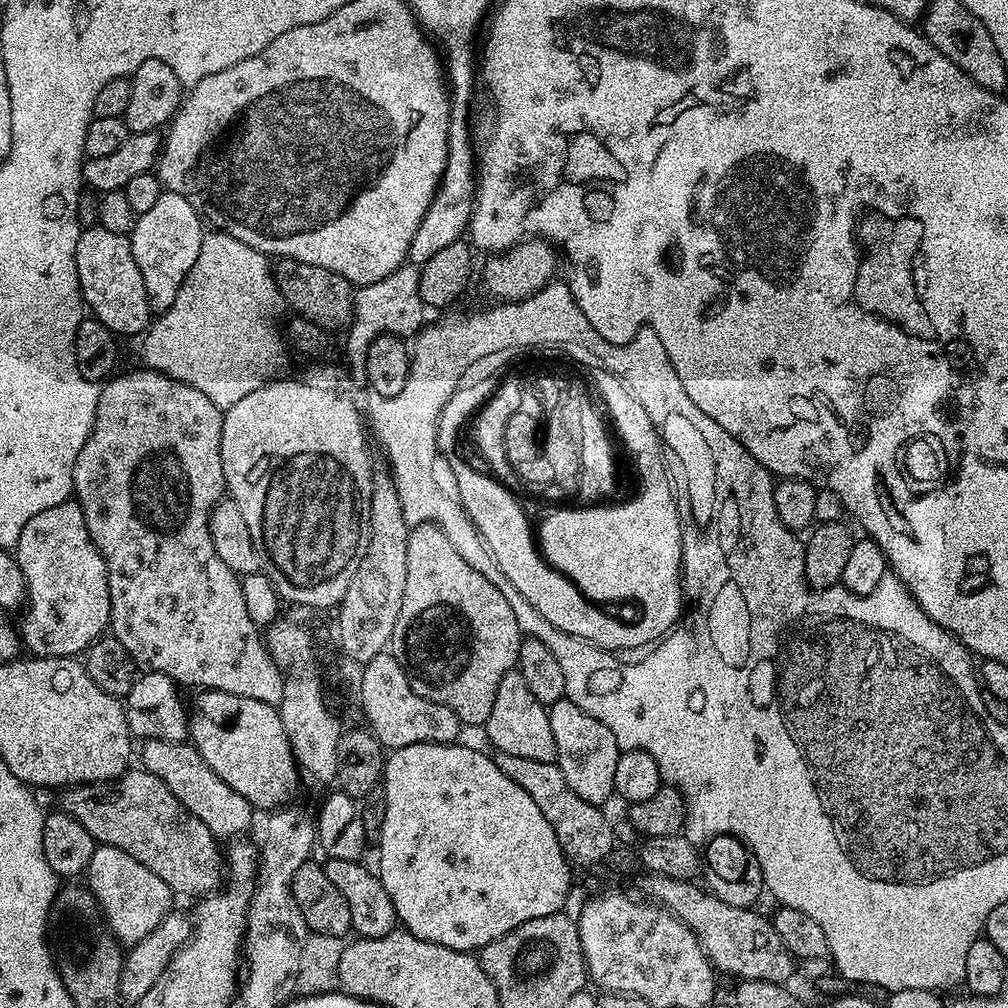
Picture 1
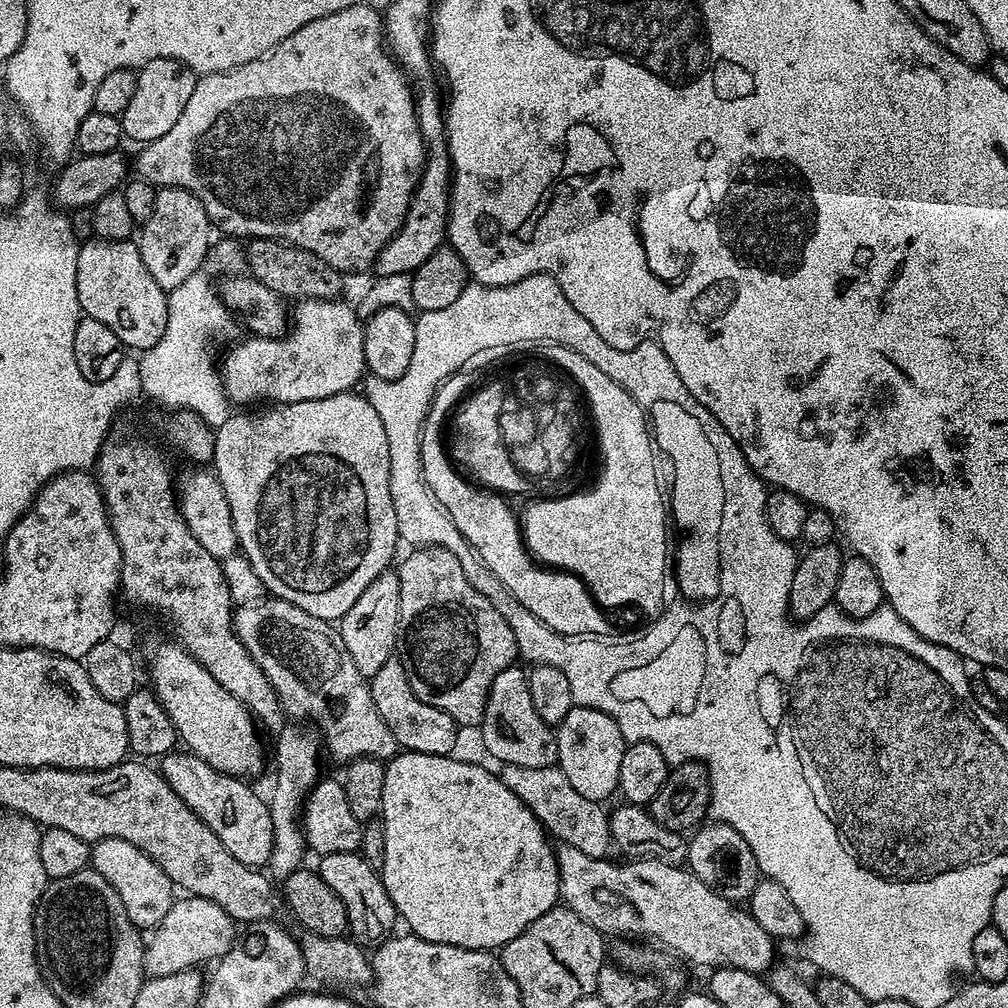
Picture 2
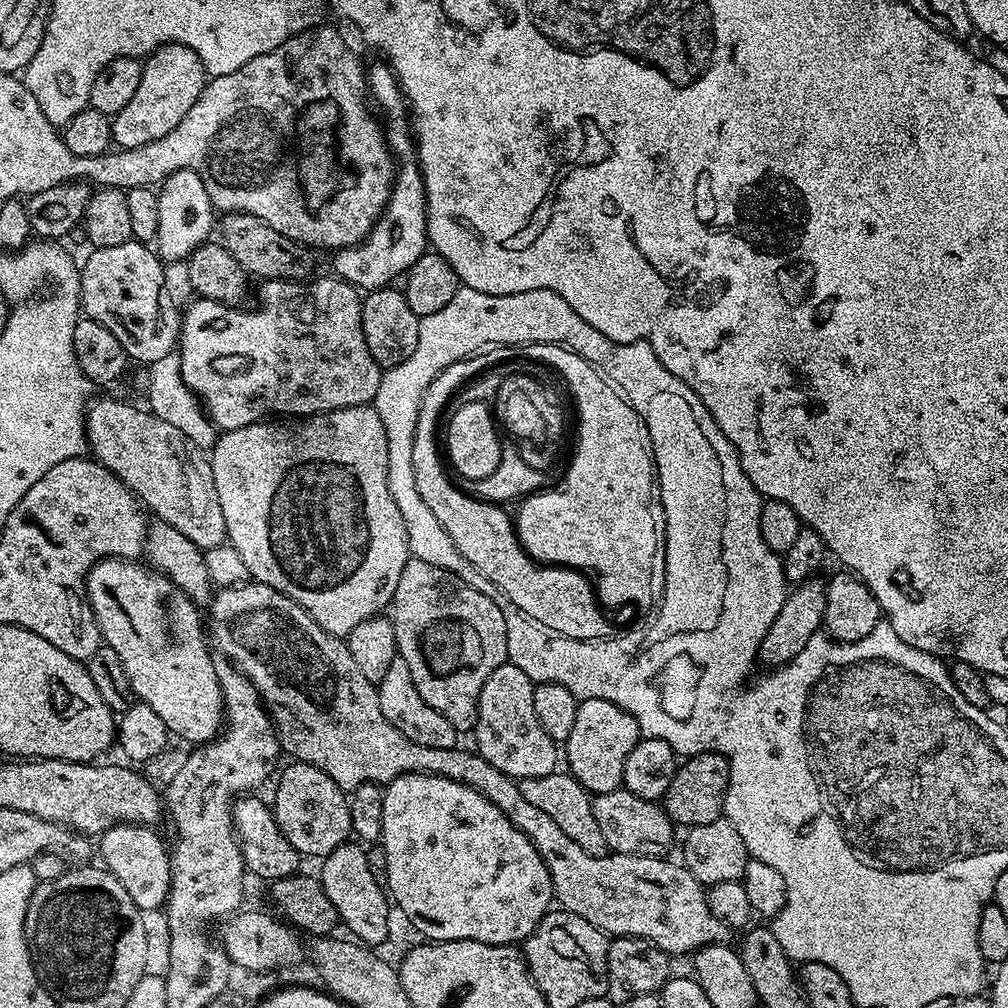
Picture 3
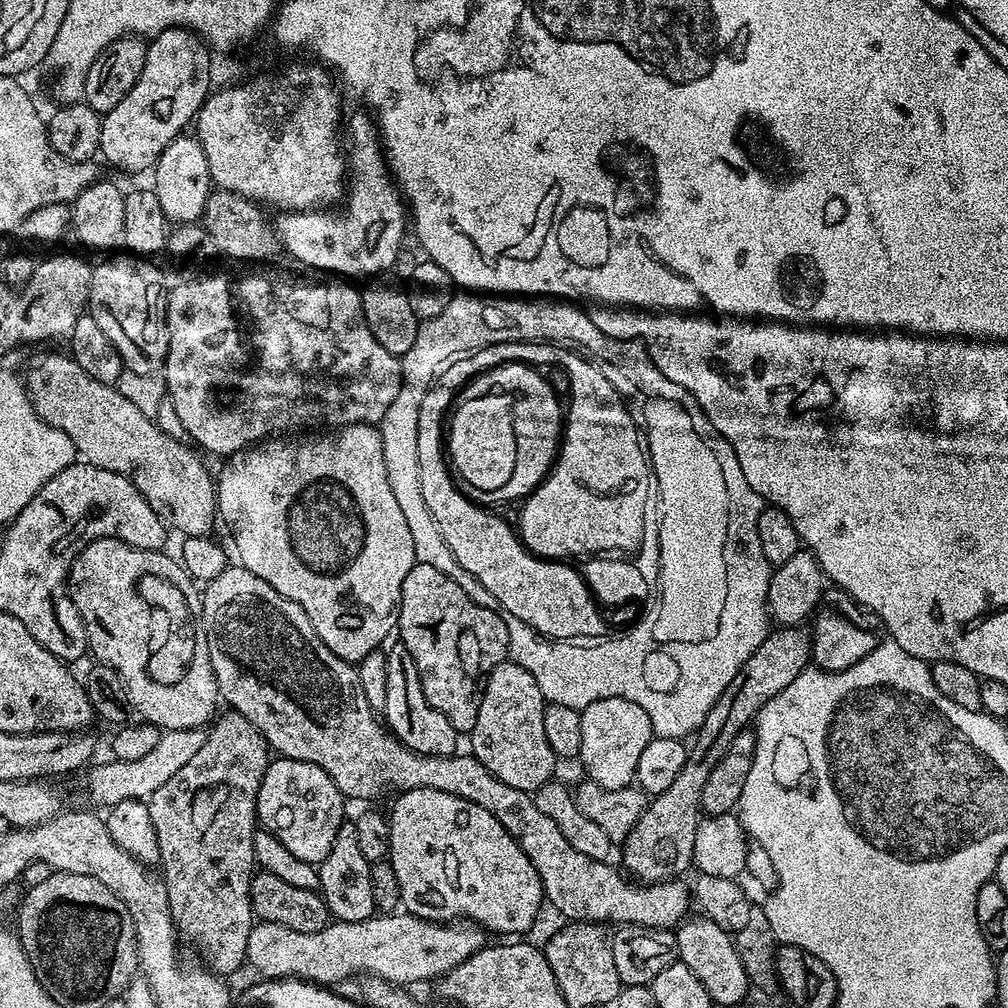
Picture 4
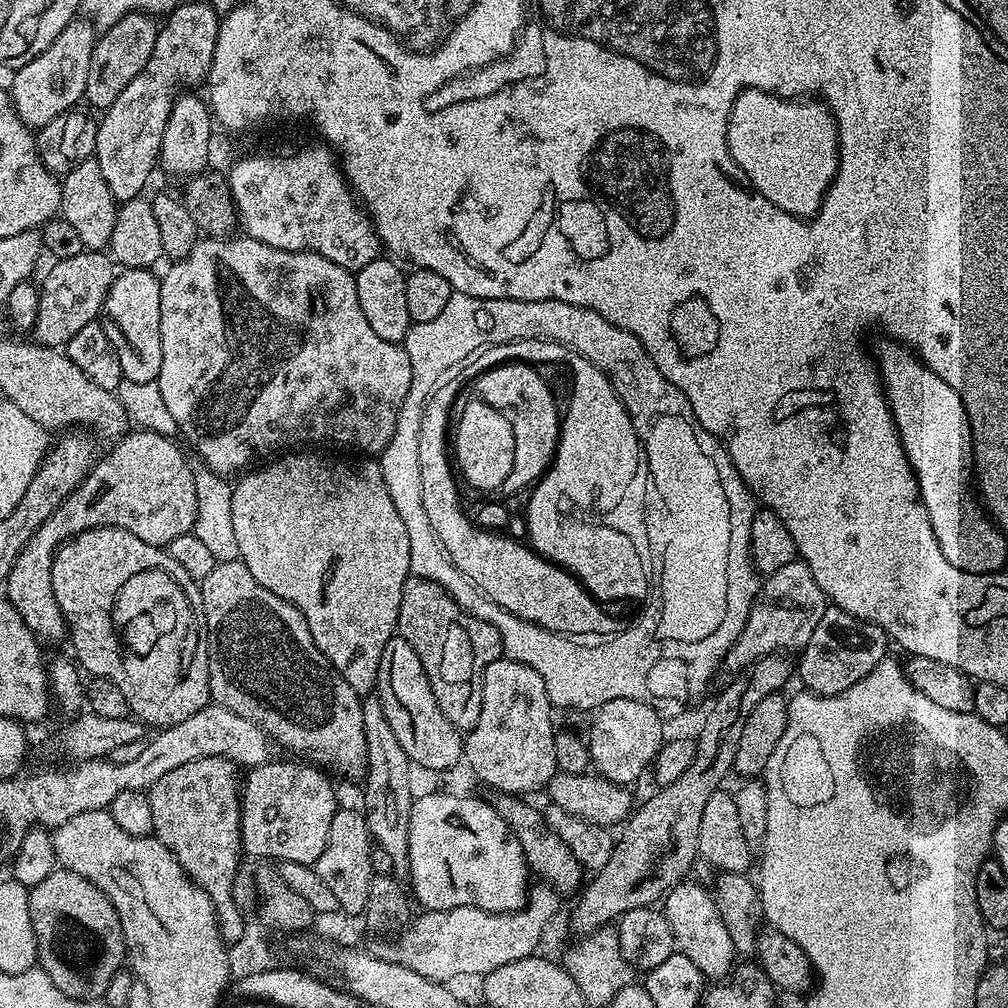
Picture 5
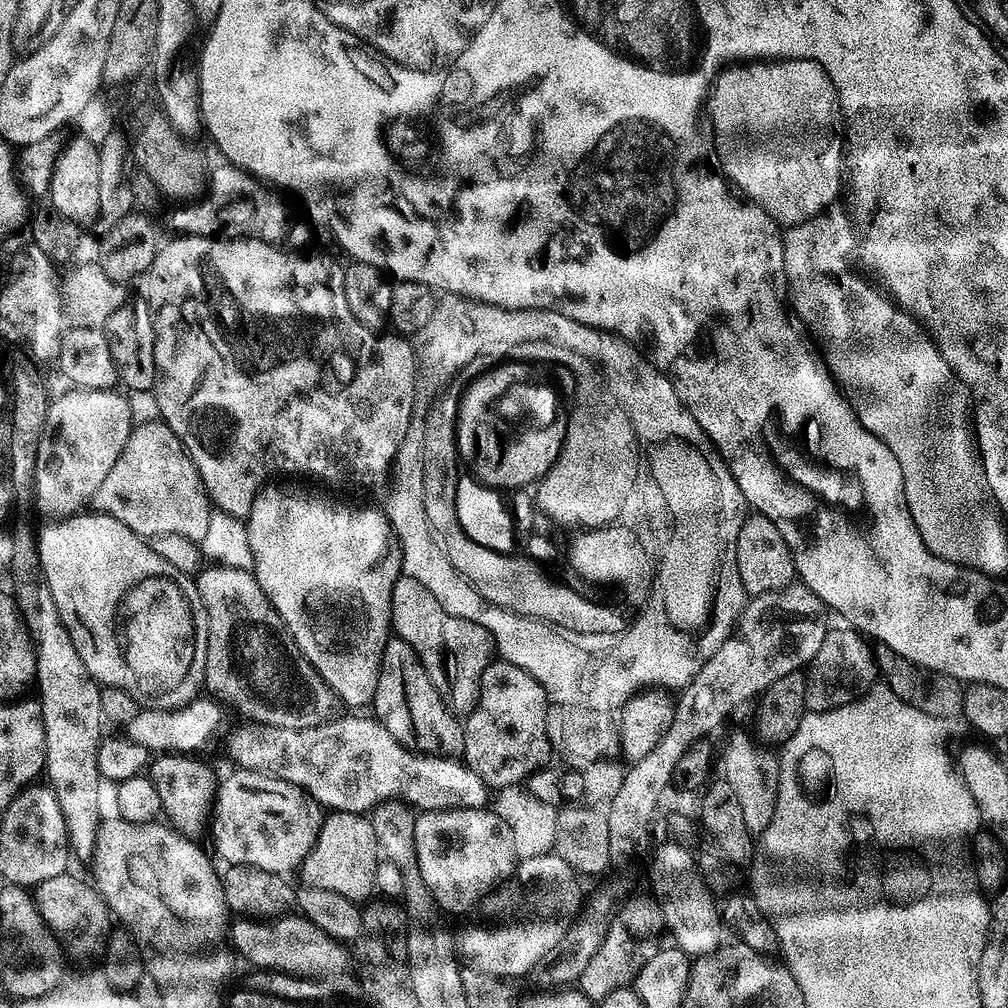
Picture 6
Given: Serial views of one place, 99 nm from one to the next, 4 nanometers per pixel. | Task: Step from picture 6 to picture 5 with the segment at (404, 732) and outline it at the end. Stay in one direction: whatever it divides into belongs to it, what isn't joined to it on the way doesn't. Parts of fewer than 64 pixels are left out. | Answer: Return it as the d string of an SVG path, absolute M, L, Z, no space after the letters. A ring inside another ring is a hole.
M398 634L386 642L386 650L382 650L382 658L376 675L375 691L382 702L382 710L386 710L386 722L390 722L390 730L394 730L394 738L398 738L402 750L406 750L409 760L417 769L425 768L428 772L448 772L456 763L464 760L464 736L438 710L438 698L434 698L434 690L430 690L430 678L426 678L426 670L422 670L422 658L414 654L414 646L406 642Z

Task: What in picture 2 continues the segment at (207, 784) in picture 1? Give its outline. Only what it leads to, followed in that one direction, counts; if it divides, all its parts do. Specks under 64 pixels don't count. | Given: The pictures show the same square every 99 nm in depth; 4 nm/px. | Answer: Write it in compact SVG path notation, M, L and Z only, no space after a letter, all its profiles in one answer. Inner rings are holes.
M173 750L159 761L158 771L164 780L218 834L218 842L246 866L257 870L268 863L274 846L274 822L270 822L268 801L251 788L247 779L239 776L227 776L225 772L214 770L202 758L192 755L187 750Z

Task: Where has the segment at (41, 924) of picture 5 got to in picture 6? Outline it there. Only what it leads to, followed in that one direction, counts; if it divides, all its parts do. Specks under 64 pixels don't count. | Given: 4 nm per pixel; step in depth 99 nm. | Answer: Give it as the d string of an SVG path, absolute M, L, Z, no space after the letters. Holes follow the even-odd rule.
M72 875L46 878L46 882L36 885L34 897L37 910L40 911L46 927L59 941L63 955L73 956L76 960L88 960L91 956L99 957L105 951L110 935L110 913L108 904L89 881L79 880Z

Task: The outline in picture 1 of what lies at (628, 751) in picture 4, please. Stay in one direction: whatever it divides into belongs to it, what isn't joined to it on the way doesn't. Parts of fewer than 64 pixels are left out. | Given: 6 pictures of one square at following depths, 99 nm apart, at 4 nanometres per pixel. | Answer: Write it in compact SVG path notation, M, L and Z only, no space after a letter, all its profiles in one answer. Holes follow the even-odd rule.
M566 698L550 705L548 717L550 730L554 730L554 746L558 746L555 764L562 770L562 778L566 778L570 790L574 790L582 802L607 805L607 800L614 796L614 770L622 751L618 742L614 742L614 734L610 734L598 718L586 714L586 710L574 706L574 702Z

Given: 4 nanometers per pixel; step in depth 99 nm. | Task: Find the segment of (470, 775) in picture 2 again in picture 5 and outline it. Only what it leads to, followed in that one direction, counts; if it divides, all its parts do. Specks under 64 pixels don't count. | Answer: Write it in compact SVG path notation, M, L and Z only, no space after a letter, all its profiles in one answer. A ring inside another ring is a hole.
M428 792L425 796L417 795L412 802L410 810L410 854L408 855L408 874L407 879L410 883L410 892L414 897L415 903L421 909L429 912L441 912L442 910L454 910L458 906L470 906L471 908L481 908L487 912L517 912L528 903L528 889L530 887L530 869L522 846L518 838L506 826L506 822L498 814L498 810L488 801L475 800L472 796L455 796L452 792Z

